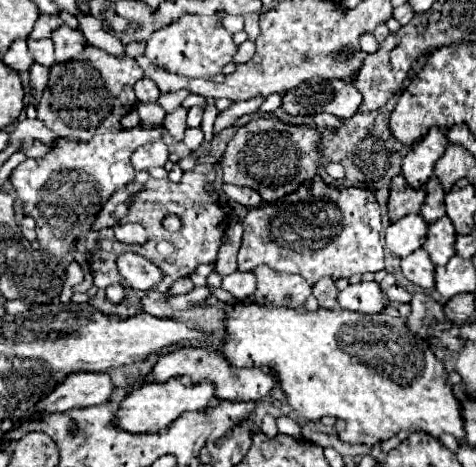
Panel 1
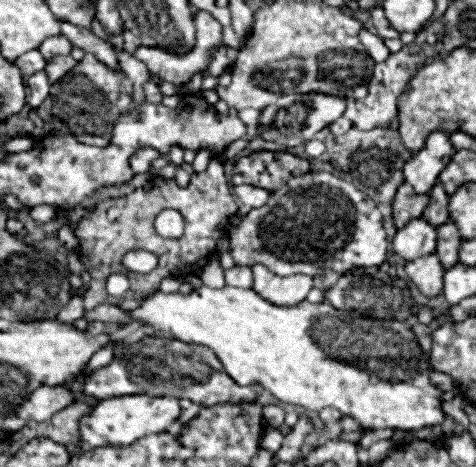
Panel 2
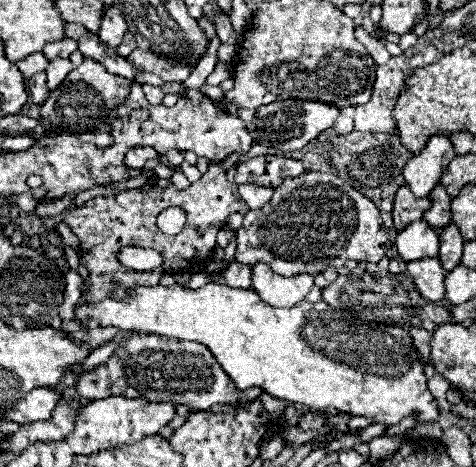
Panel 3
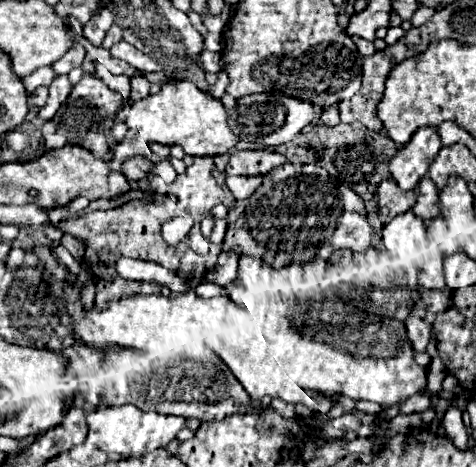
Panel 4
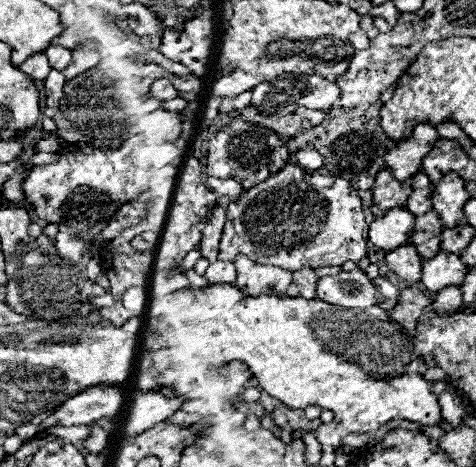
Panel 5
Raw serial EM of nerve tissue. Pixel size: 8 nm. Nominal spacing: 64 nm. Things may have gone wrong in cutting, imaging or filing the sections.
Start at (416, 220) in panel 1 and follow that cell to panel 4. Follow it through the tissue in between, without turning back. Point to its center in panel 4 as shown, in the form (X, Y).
(408, 234)

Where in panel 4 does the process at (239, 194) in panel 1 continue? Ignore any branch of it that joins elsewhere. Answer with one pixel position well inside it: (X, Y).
(241, 187)

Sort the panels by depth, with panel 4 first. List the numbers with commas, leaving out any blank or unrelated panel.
4, 3, 2, 5, 1

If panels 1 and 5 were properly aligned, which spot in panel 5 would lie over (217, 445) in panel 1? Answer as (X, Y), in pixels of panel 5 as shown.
(200, 448)

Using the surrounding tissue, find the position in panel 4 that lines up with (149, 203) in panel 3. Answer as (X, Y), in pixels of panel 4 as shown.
(151, 216)

